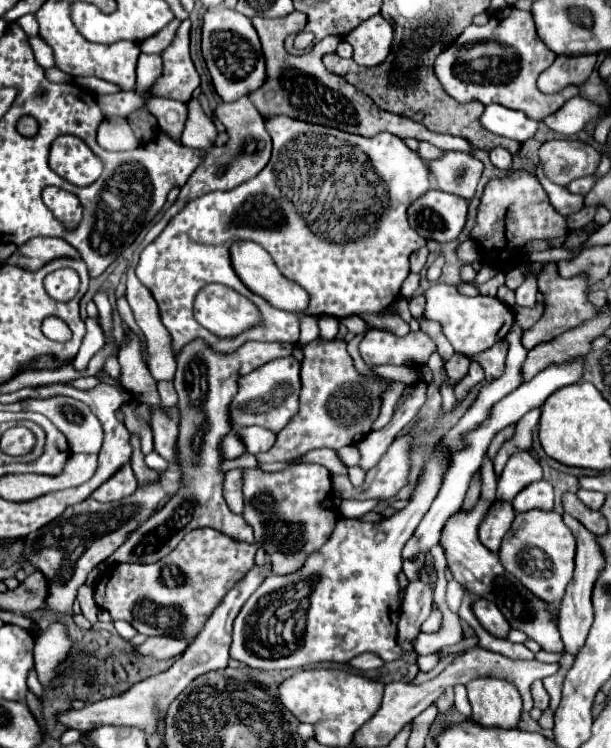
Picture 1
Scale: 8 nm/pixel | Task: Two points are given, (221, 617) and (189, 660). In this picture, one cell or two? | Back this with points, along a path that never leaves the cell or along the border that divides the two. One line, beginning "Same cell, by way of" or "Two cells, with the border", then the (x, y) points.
Same cell, by way of (204, 639)

